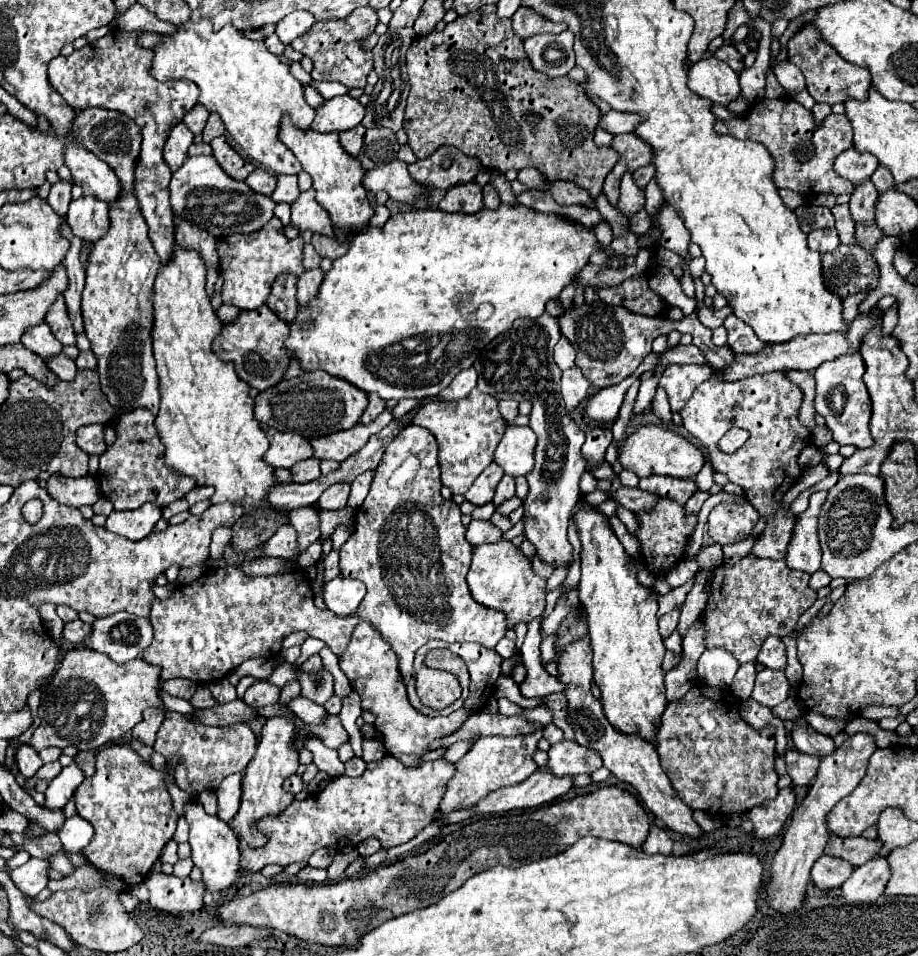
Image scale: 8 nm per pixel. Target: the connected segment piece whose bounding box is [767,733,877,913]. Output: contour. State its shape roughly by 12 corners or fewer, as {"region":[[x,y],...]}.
{"region":[[857,733],[821,761],[773,857],[769,903],[801,907],[831,837],[827,813],[877,749]]}

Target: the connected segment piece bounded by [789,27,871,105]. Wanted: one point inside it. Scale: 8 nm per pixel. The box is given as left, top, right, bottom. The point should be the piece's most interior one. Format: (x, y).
(830, 79)

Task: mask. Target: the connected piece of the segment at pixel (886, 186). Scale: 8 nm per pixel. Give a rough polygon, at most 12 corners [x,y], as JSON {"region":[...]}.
{"region":[[883,167],[873,173],[871,181],[879,195],[893,189],[893,175]]}

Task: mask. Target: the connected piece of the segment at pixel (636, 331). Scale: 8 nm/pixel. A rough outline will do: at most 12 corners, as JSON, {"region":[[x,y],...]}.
{"region":[[583,305],[559,317],[593,387],[627,379],[673,329],[691,333],[713,369],[733,351],[711,343],[697,311],[681,321]]}

